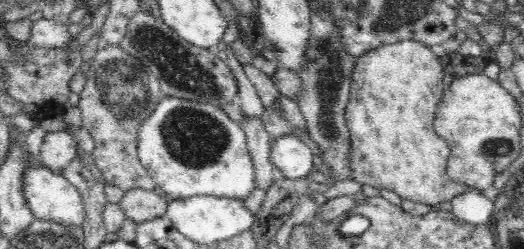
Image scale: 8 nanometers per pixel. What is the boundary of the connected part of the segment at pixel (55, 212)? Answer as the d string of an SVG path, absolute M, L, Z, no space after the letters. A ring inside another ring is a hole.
M31 163L24 172L24 199L28 207L39 221L48 220L68 226L82 226L86 218L86 207L80 191L70 183L61 173L52 172L51 169L40 163Z

